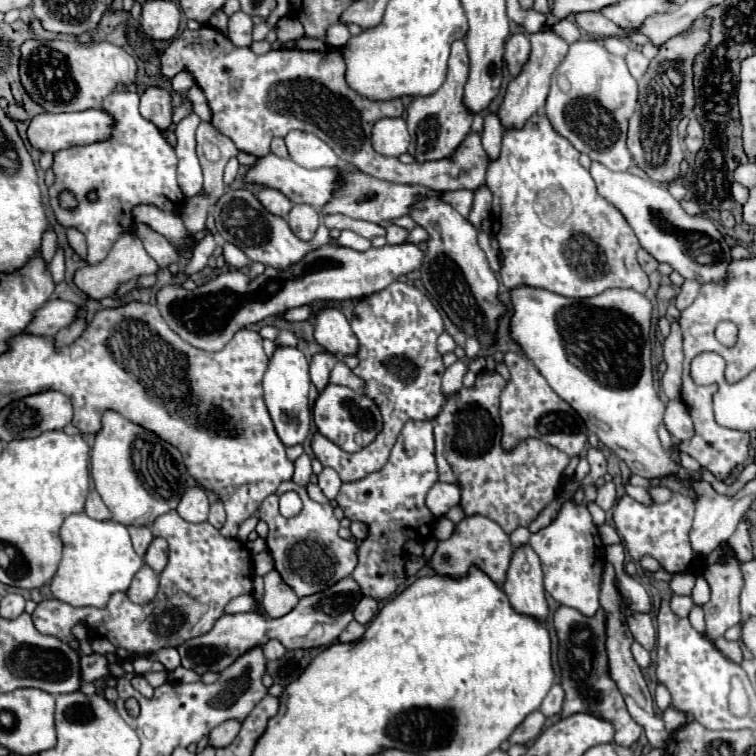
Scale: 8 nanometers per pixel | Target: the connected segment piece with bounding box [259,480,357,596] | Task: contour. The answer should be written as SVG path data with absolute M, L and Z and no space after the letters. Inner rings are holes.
M293 480L289 482L283 482L279 486L279 490L275 494L271 494L267 500L263 500L261 508L259 508L259 516L261 520L265 520L269 524L269 536L267 536L267 548L273 556L273 562L275 562L275 570L283 576L283 580L297 592L297 596L309 596L309 594L315 594L315 592L321 592L321 590L327 590L331 588L331 584L339 582L341 578L349 576L355 566L357 566L357 544L355 542L349 542L349 540L341 540L337 530L339 530L339 520L335 518L335 512L331 508L331 504L319 504L315 500L311 500L307 496L307 490L305 488L299 488L299 484L295 484ZM285 492L297 492L303 500L303 510L299 516L295 518L283 518L279 514L279 496L285 494Z

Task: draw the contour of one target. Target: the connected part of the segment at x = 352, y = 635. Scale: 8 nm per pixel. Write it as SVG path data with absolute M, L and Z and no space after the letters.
M351 620L351 622L349 622L349 626L341 632L339 642L355 642L355 640L359 640L359 638L363 636L365 628L367 628L365 624L359 624L357 620Z

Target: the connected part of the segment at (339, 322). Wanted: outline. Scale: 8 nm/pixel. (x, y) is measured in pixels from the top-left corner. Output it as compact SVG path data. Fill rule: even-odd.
M323 308L315 314L315 340L331 354L357 354L359 340L351 324L337 308Z

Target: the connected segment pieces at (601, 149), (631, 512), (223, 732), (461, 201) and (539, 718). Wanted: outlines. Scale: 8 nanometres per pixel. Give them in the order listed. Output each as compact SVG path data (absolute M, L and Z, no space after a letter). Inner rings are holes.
M577 40L569 46L565 60L551 78L545 114L557 134L567 138L579 152L611 170L625 172L633 158L627 150L627 120L637 104L637 80L629 74L623 58L605 50L599 40ZM559 76L569 82L567 92L559 92Z
M675 494L665 504L651 504L651 506L643 506L633 498L623 496L613 508L613 520L633 560L641 560L643 556L653 556L667 572L675 574L675 572L687 570L695 558L689 544L693 512L695 512L693 498L685 498L679 494Z
M227 720L227 722L219 724L217 728L213 728L209 732L209 746L213 746L213 748L229 746L235 740L235 736L239 734L239 728L241 728L241 724L237 720Z
M455 190L455 192L439 192L443 202L449 202L461 216L469 216L471 204L473 204L473 192L471 190Z
M539 710L531 712L531 714L519 724L519 728L511 734L509 742L511 742L511 744L529 744L531 740L535 740L535 738L539 736L539 732L541 732L541 728L543 728L543 722L545 722L545 716L543 716Z

